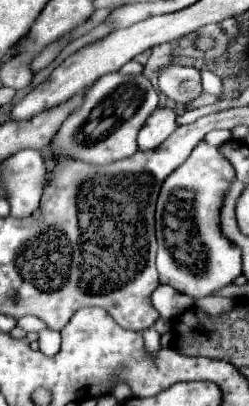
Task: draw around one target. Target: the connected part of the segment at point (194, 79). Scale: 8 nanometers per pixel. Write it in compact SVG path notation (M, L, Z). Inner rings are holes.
M168 64L158 70L158 88L174 102L188 104L202 92L200 72L196 68L186 68L178 64Z

